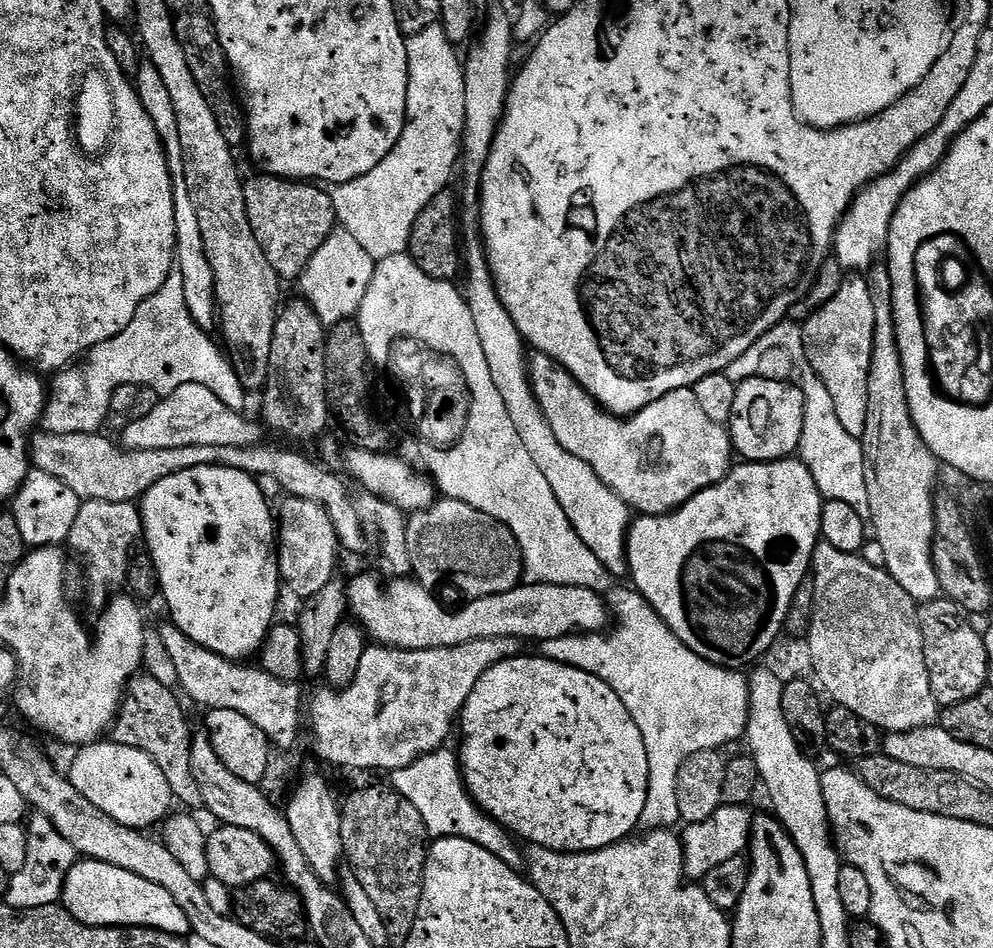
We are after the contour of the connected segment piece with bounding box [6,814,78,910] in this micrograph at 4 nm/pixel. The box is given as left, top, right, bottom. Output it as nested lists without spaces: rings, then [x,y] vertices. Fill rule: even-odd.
[[[39,814],[33,815],[33,820],[27,821],[28,841],[30,851],[26,857],[26,863],[22,865],[22,870],[11,873],[8,881],[8,895],[6,903],[11,908],[21,908],[22,910],[34,910],[38,906],[50,906],[60,904],[64,895],[64,883],[66,874],[76,865],[78,854],[62,834],[50,822],[50,818]]]

